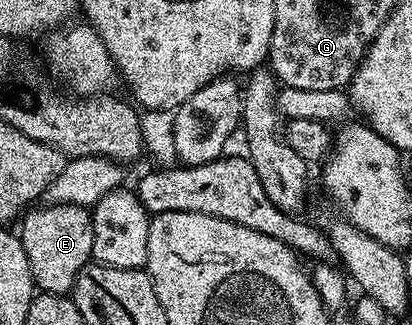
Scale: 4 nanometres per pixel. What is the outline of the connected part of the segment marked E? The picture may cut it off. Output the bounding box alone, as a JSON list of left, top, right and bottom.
[19,203,93,295]

